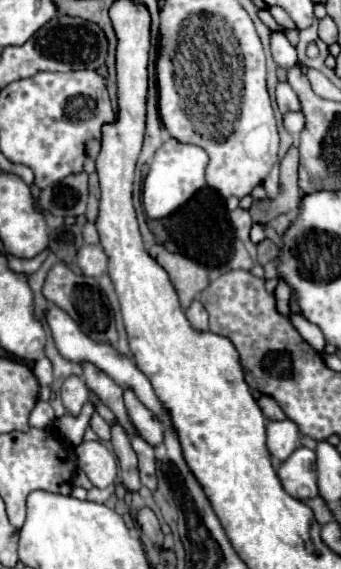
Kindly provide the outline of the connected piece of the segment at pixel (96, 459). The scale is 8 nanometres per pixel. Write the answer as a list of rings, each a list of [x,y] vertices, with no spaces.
[[[97,439],[82,440],[82,445],[76,449],[78,467],[88,475],[94,487],[106,489],[116,481],[118,463],[110,442]]]

